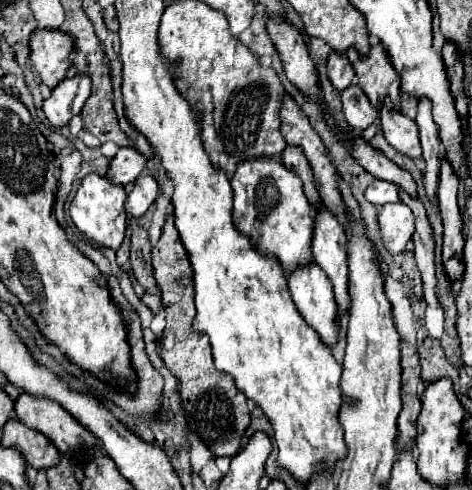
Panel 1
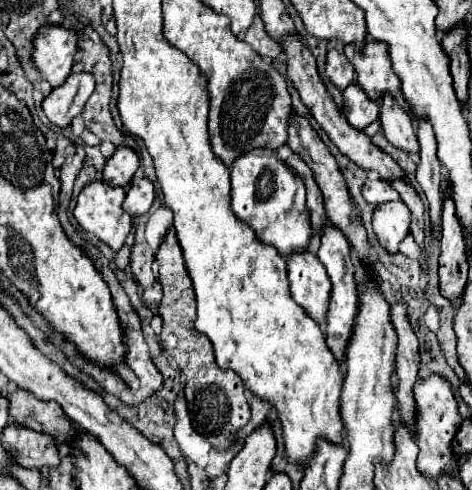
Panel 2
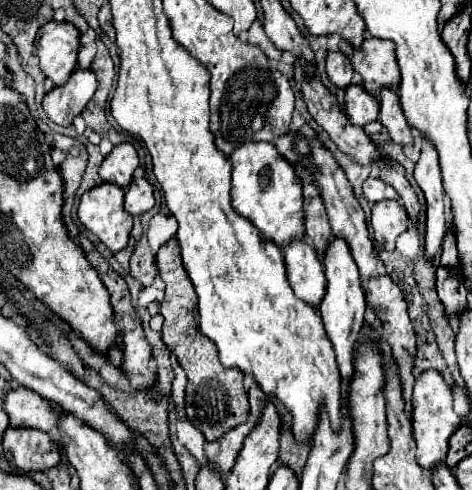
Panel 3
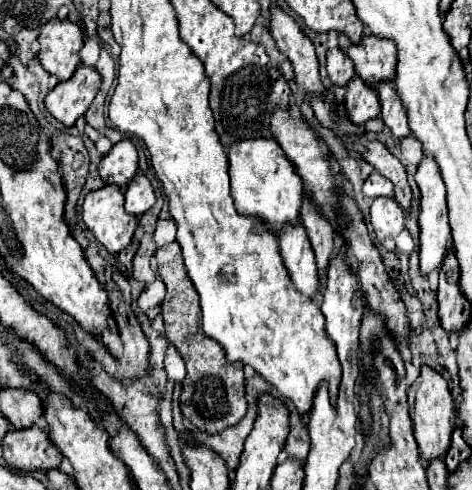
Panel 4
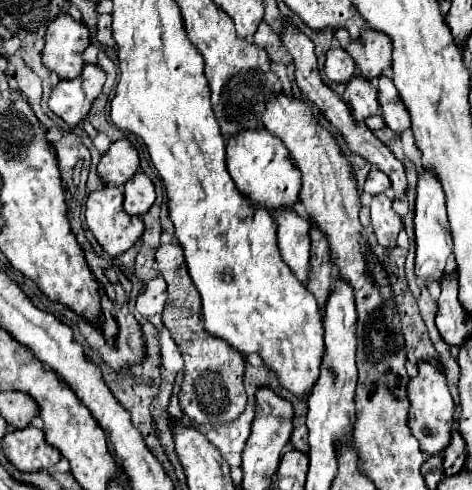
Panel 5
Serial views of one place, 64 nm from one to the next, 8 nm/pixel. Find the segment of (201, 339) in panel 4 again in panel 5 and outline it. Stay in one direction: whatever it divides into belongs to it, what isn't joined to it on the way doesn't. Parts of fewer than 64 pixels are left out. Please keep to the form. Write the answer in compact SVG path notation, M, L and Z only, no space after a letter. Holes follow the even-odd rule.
M180 244L160 246L156 252L156 262L158 262L162 278L168 284L168 300L166 300L166 308L162 312L162 320L164 320L164 326L170 330L172 340L176 342L176 346L182 352L182 358L186 362L182 390L178 394L180 408L198 426L202 426L202 424L214 426L218 422L228 424L228 422L236 420L236 416L240 416L246 408L246 392L244 392L244 384L242 384L244 358L238 352L234 352L226 342L210 336L204 330L200 294L198 294L192 278L188 276Z

